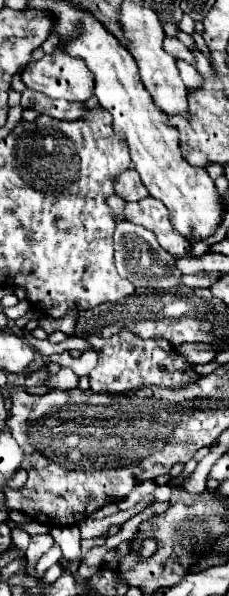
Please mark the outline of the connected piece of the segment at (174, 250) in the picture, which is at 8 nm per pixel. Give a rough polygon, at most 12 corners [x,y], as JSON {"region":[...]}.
{"region":[[148,196],[128,202],[126,220],[152,230],[176,260],[194,258],[192,244],[170,226],[168,210]]}

